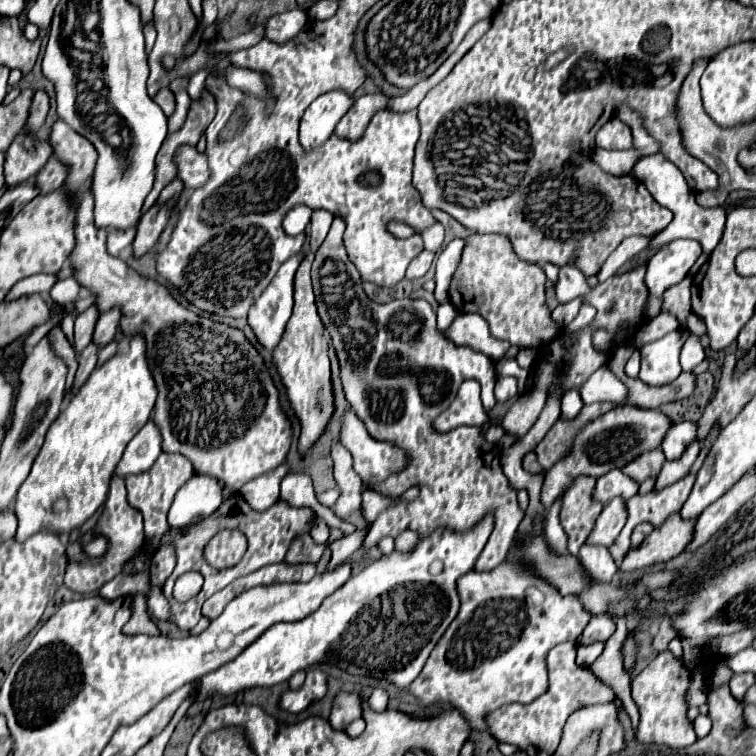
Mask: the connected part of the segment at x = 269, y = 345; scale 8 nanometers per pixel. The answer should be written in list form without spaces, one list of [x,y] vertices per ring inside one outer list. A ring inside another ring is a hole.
[[[296,254],[290,260],[286,260],[280,266],[280,272],[266,288],[266,292],[262,292],[262,296],[252,304],[248,312],[248,324],[256,334],[258,342],[268,352],[272,352],[278,346],[284,334],[284,326],[292,314],[292,304],[294,304],[292,280],[302,258],[304,254]]]

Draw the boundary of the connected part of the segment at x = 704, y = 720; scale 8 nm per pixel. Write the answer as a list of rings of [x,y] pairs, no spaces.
[[[700,714],[692,724],[694,724],[694,730],[696,730],[698,738],[704,738],[704,736],[710,732],[710,726],[712,726],[710,718],[708,718],[708,716],[704,716],[704,714]]]

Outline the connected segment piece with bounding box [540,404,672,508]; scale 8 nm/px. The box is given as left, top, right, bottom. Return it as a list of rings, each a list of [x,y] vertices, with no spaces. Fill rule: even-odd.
[[[620,404],[612,408],[610,412],[602,414],[576,436],[566,458],[556,462],[545,473],[542,494],[540,494],[542,504],[550,508],[552,502],[570,486],[570,480],[574,480],[578,474],[588,474],[588,476],[598,478],[610,472],[612,468],[624,468],[630,460],[638,458],[644,452],[660,448],[670,426],[672,426],[672,420],[660,410],[646,410],[646,408],[638,408],[630,404]]]

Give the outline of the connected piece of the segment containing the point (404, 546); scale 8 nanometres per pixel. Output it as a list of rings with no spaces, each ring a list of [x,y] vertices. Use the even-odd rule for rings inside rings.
[[[402,532],[398,538],[396,538],[396,552],[412,552],[418,544],[420,536],[416,532]]]

